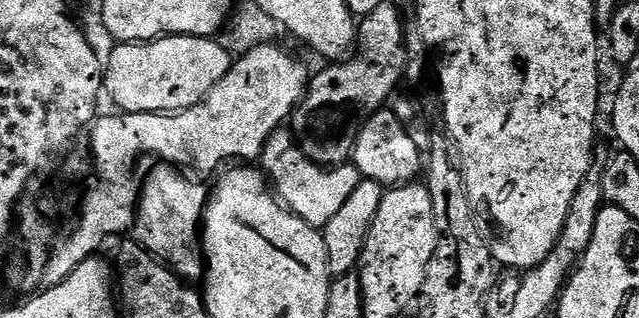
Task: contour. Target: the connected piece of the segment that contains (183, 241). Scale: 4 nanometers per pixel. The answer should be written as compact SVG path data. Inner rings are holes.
M156 163L144 181L144 190L142 188L139 190L136 219L132 222L130 233L136 244L142 246L153 257L160 258L173 273L184 278L185 282L196 283L196 280L199 277L201 280L206 273L206 258L202 252L202 222L210 193L207 188L204 190L202 186L195 185L190 178L183 175L188 176L177 166Z

